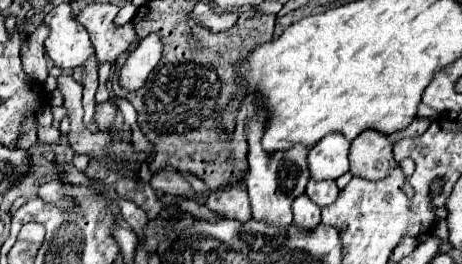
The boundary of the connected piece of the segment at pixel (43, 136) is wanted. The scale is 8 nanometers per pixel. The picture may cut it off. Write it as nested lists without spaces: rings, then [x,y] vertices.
[[[37,126],[37,140],[39,142],[47,142],[47,144],[55,144],[55,142],[59,142],[59,136],[61,136],[61,132],[57,130],[57,128],[53,128],[53,126]]]

